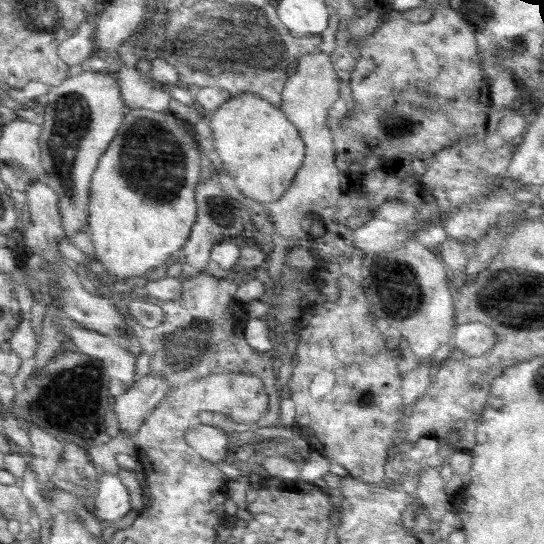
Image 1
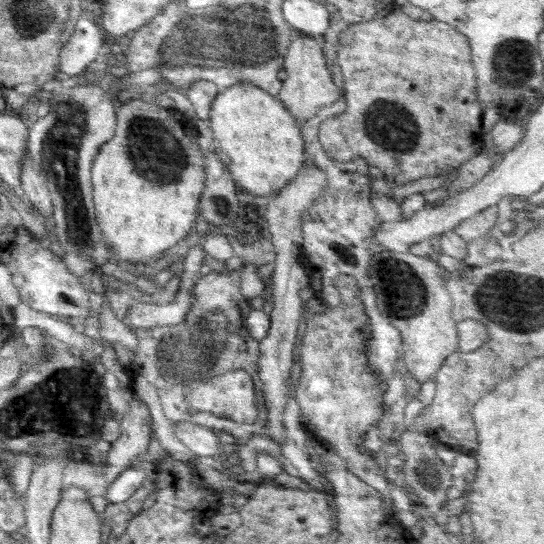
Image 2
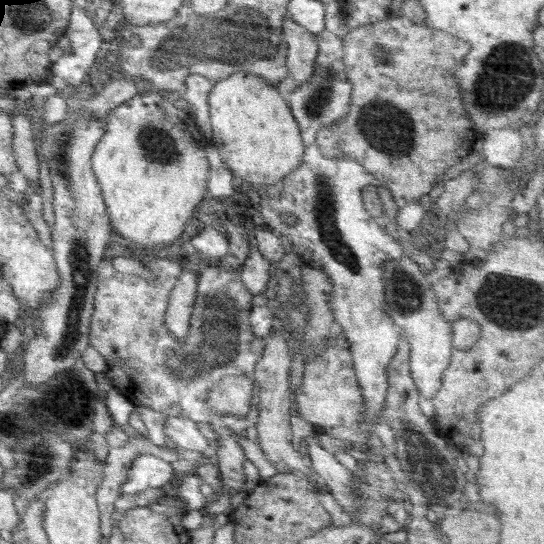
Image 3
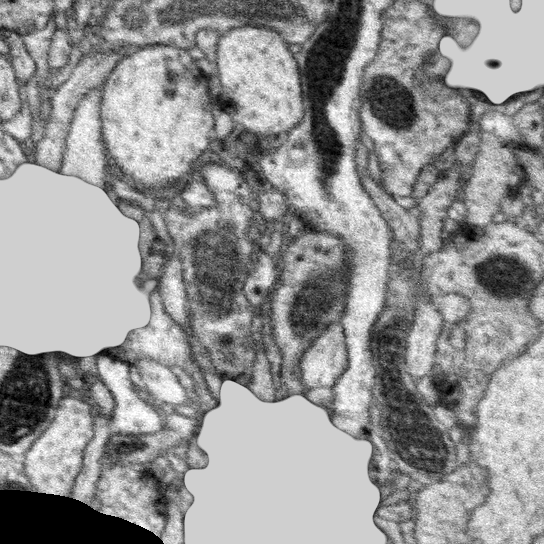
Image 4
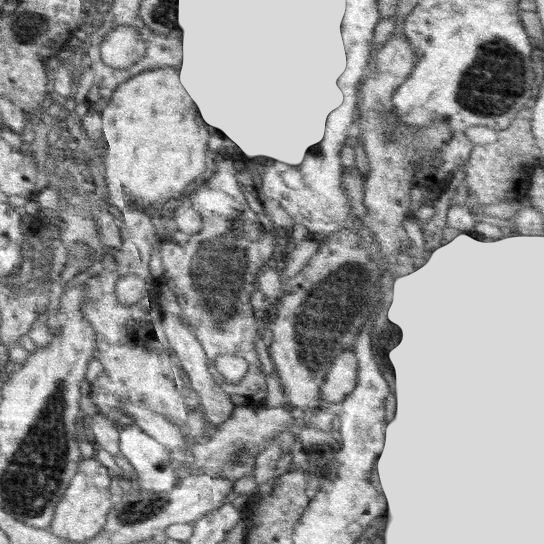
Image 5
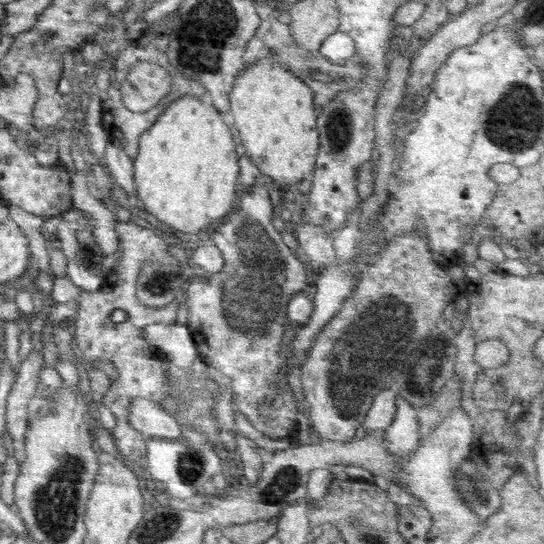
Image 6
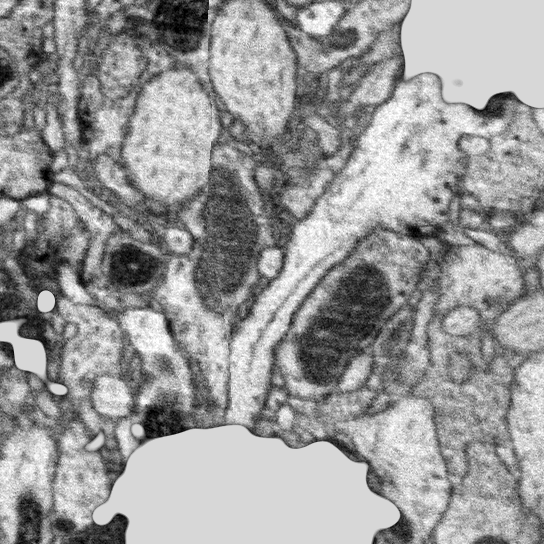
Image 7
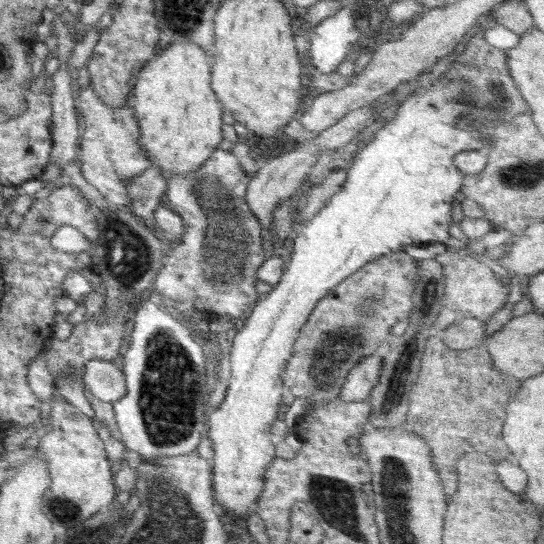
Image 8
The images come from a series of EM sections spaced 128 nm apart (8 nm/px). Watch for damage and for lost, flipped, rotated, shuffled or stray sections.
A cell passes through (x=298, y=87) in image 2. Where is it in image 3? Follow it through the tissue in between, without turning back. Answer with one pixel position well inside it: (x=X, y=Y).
(x=302, y=51)

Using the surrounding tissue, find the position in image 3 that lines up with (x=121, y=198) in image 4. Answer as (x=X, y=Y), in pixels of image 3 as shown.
(x=122, y=246)

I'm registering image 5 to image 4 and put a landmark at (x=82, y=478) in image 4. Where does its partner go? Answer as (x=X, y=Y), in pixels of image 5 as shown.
(x=104, y=542)

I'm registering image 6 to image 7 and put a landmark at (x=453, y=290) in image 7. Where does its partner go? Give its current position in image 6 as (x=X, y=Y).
(x=481, y=322)

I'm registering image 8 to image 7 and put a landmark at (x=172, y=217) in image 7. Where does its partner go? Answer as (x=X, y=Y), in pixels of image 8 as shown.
(x=171, y=205)

